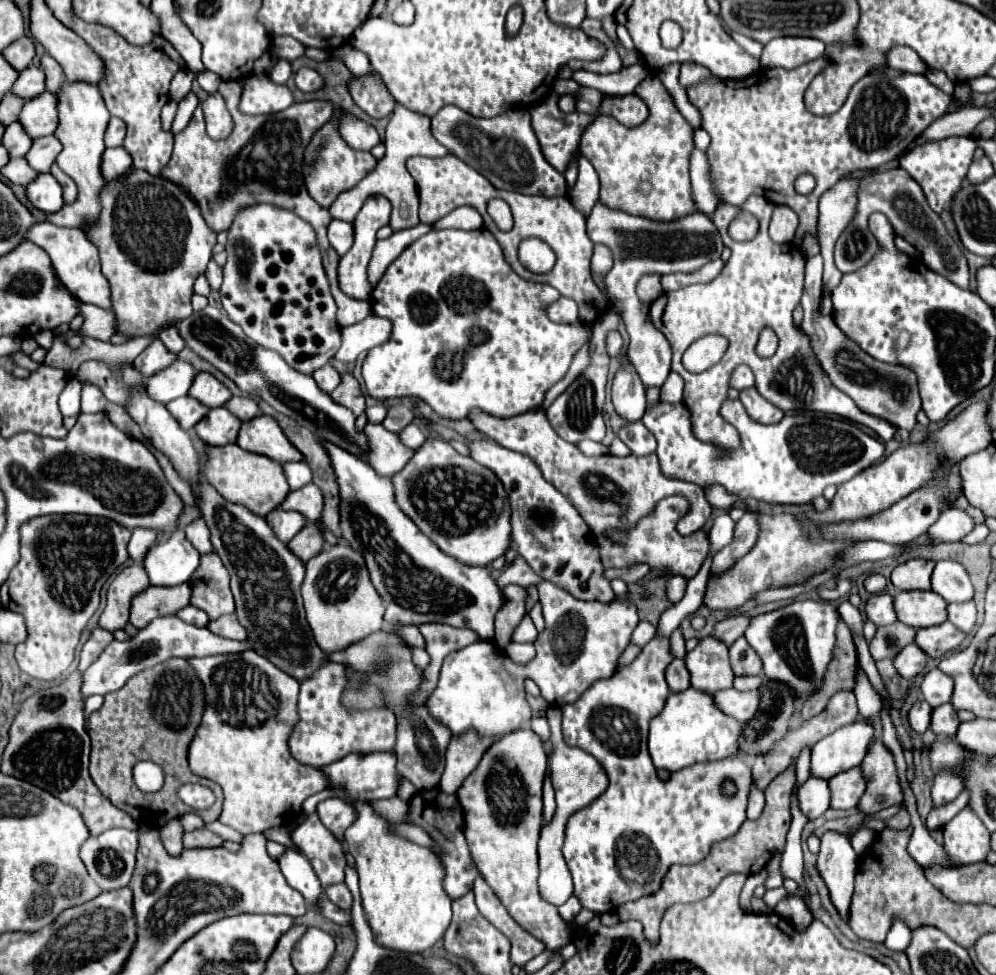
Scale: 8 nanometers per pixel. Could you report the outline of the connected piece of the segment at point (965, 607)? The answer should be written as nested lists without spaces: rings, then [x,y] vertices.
[[[974,601],[966,603],[950,603],[948,605],[948,621],[958,627],[962,633],[970,633],[976,623],[976,605]]]

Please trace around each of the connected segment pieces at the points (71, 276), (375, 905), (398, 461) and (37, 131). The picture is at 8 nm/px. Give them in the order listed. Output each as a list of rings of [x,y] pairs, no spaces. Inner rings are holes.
[[[36,223],[34,227],[30,227],[26,231],[24,239],[36,243],[38,247],[42,247],[50,255],[60,281],[76,299],[80,299],[82,303],[90,303],[90,305],[108,309],[108,311],[112,309],[110,283],[106,281],[106,277],[100,271],[98,251],[80,229],[62,229],[62,227],[50,225],[50,223]]]
[[[352,801],[358,819],[344,833],[348,853],[356,861],[360,897],[374,941],[402,953],[422,953],[442,939],[450,925],[450,897],[442,889],[442,865],[436,853],[388,833],[388,821],[374,813],[370,803]]]
[[[366,425],[364,433],[370,445],[366,461],[382,477],[392,477],[398,473],[414,453],[408,447],[402,447],[402,443],[398,443],[398,435],[386,431],[382,425]]]
[[[46,91],[34,99],[28,99],[18,115],[18,123],[32,139],[52,135],[54,127],[58,125],[54,93]]]

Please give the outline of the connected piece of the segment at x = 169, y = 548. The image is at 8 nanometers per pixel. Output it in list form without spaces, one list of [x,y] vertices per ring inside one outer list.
[[[174,531],[168,539],[156,541],[142,559],[150,585],[164,587],[186,583],[198,567],[198,563],[200,555],[190,545],[184,531]]]

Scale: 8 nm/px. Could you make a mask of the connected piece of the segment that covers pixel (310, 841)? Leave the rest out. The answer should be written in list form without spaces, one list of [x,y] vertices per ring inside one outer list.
[[[316,813],[308,815],[308,819],[298,825],[290,833],[294,845],[306,855],[314,873],[320,879],[320,885],[326,889],[328,885],[344,881],[346,857],[342,843],[322,827]]]

